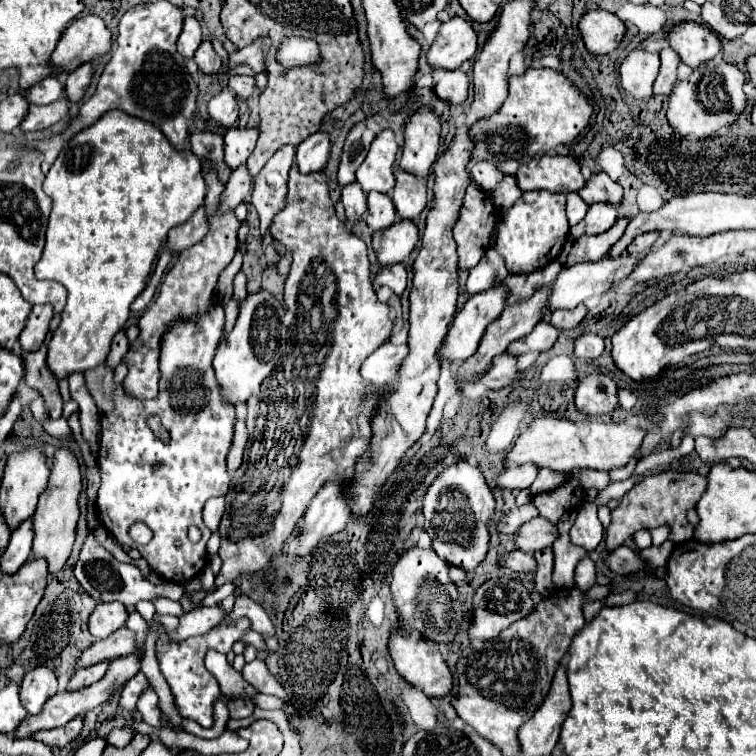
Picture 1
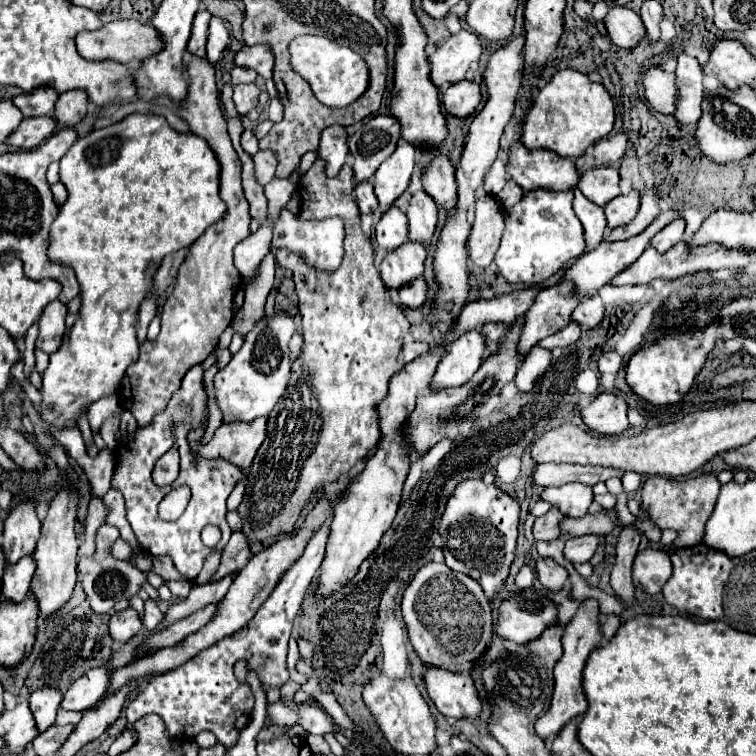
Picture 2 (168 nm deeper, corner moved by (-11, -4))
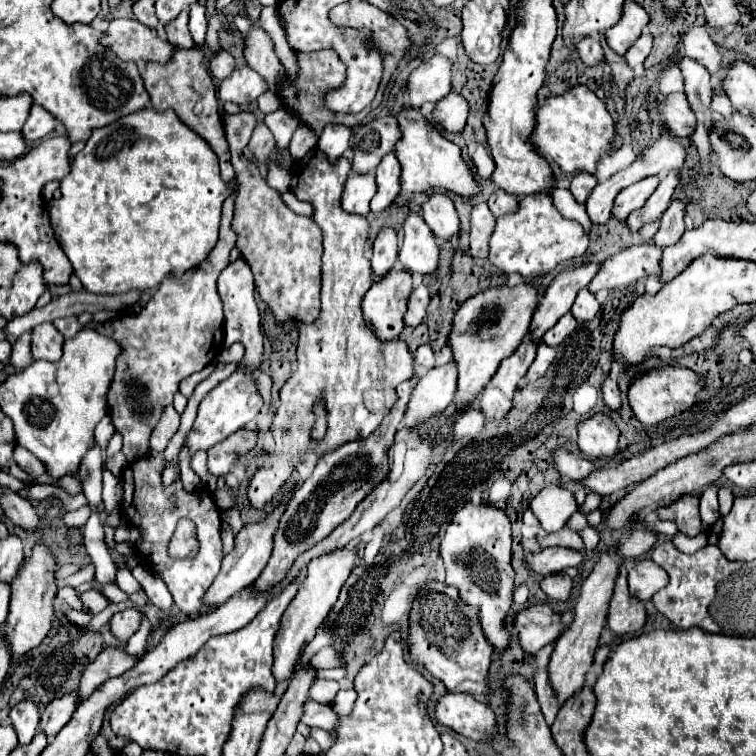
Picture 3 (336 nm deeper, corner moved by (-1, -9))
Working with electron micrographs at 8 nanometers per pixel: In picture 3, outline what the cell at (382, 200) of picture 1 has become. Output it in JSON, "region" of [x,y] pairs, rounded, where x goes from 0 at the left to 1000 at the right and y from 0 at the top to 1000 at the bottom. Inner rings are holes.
{"region":[[[507,303],[493,321],[491,356],[496,372],[509,366],[522,353],[522,345],[525,345],[525,308],[520,303]]]}

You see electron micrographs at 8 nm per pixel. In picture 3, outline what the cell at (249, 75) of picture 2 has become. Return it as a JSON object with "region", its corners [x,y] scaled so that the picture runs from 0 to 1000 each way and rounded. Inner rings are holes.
{"region":[[[292,65],[276,78],[276,94],[284,104],[298,104],[308,91],[311,91],[311,78],[298,65]]]}

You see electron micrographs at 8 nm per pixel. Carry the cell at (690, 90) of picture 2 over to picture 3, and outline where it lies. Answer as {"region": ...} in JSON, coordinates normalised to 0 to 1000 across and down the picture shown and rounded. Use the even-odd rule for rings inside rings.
{"region":[[[906,75],[898,83],[898,91],[903,94],[906,102],[906,126],[911,131],[914,144],[922,149],[922,171],[914,187],[919,189],[925,205],[927,205],[927,226],[925,231],[938,229],[938,208],[943,202],[940,189],[938,189],[938,176],[943,171],[943,155],[940,155],[940,128],[943,128],[943,115],[940,115],[940,99],[938,94],[925,86],[922,81]]]}

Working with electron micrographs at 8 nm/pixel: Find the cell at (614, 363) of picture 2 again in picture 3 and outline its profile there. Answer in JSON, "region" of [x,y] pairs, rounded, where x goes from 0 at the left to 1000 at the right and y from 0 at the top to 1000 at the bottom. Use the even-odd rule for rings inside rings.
{"region":[[[803,499],[798,504],[798,528],[800,528],[800,536],[808,541],[808,544],[819,544],[821,541],[821,525],[819,525],[819,512],[816,512],[816,504],[811,499]]]}

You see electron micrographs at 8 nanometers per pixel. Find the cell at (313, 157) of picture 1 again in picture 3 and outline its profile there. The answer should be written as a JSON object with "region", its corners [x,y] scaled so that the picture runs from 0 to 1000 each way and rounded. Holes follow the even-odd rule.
{"region":[[[433,165],[422,181],[419,194],[438,210],[448,210],[454,205],[454,200],[462,194],[462,184],[464,184],[464,171],[456,165]]]}

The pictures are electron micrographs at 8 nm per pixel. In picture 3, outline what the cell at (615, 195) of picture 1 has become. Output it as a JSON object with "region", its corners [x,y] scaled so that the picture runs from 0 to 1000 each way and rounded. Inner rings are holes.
{"region":[[[763,229],[755,237],[755,255],[758,255],[761,266],[763,269],[774,269],[787,245],[790,245],[790,234],[787,231],[782,231],[782,229]]]}

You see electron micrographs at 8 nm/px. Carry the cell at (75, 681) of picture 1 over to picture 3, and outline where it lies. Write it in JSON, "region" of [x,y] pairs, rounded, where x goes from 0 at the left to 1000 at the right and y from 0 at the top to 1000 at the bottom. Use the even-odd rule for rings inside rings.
{"region":[[[94,917],[91,922],[78,922],[75,927],[67,927],[60,940],[54,943],[54,967],[62,972],[62,978],[73,978],[73,972],[78,970],[78,964],[94,951],[97,938],[102,938],[104,927],[102,927],[102,917]]]}

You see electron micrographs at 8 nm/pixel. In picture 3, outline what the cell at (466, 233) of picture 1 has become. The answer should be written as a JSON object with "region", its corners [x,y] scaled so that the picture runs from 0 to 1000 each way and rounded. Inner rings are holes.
{"region":[[[634,269],[623,282],[623,340],[642,343],[647,335],[647,313],[657,298],[657,287],[647,279],[644,269]]]}

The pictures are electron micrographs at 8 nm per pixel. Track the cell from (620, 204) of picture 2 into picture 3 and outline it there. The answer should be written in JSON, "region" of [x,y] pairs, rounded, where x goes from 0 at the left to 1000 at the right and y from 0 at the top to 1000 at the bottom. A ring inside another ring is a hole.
{"region":[[[861,231],[861,234],[853,234],[832,247],[827,247],[816,263],[813,263],[813,274],[811,274],[811,284],[816,290],[829,290],[835,279],[840,276],[848,276],[851,269],[856,266],[856,261],[869,250],[872,245],[872,231]]]}

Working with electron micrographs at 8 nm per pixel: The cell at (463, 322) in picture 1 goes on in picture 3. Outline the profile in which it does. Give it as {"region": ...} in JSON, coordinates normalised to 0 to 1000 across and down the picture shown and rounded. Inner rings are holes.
{"region":[[[599,478],[586,485],[567,488],[565,496],[557,499],[552,512],[546,515],[530,562],[536,567],[546,567],[552,562],[565,560],[575,549],[586,546],[599,530],[602,517],[604,517],[604,483],[599,483]]]}

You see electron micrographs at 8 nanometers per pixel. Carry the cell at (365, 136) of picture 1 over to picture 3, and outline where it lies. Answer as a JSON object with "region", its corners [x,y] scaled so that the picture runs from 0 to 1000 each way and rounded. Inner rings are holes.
{"region":[[[504,155],[485,165],[478,165],[470,171],[470,208],[467,208],[467,226],[470,229],[496,229],[504,210],[522,197],[522,189],[530,184],[530,171],[522,155]]]}

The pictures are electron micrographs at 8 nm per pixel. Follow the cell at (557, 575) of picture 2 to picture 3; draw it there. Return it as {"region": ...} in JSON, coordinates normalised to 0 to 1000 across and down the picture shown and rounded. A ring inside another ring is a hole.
{"region":[[[731,758],[716,769],[716,779],[737,795],[750,795],[758,782],[758,766],[747,758]]]}

